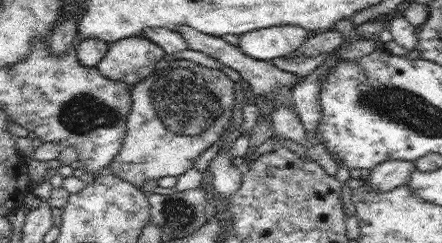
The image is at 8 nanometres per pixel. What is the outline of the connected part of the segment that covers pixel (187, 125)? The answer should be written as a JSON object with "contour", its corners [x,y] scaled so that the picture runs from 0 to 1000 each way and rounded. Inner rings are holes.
{"contour":[[[394,243],[382,272],[335,309],[296,366],[296,449],[285,490],[285,560],[271,626],[249,687],[262,724],[308,765],[324,765],[335,733],[360,741],[373,724],[407,724],[430,691],[448,642],[489,584],[505,576],[525,514],[532,333],[498,284],[471,280],[434,247]]]}

